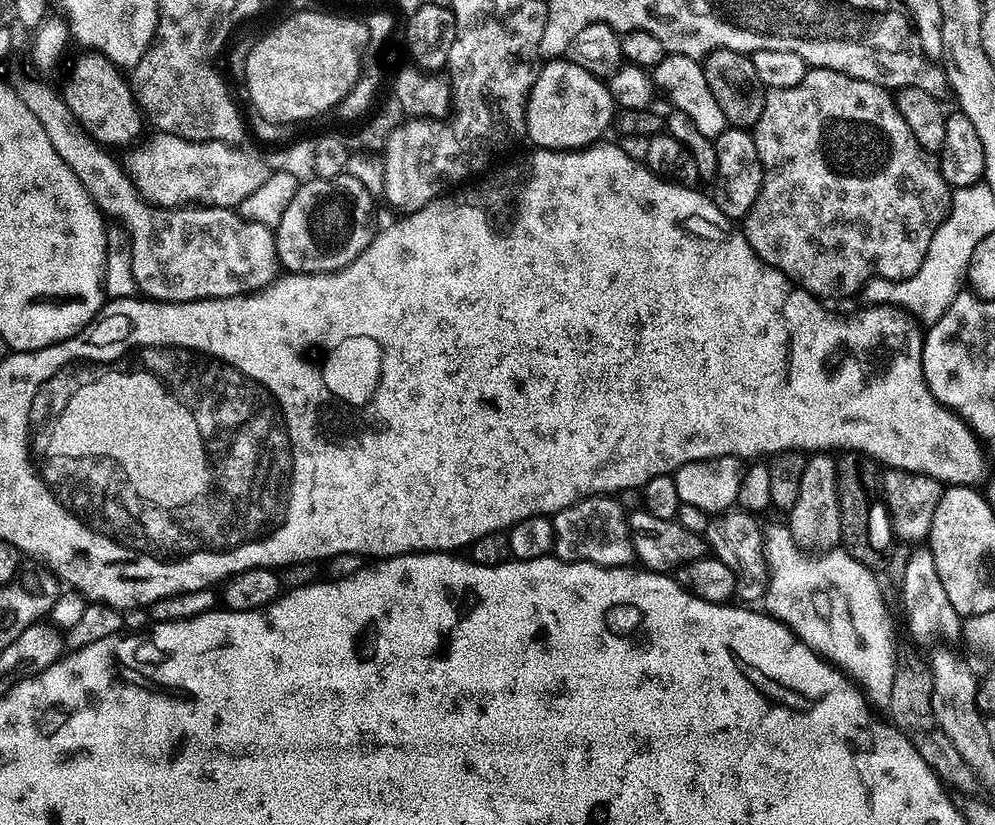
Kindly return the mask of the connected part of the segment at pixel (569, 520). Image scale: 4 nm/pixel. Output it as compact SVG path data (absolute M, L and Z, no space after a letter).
M608 494L587 496L574 506L563 508L551 517L556 535L554 555L557 560L586 560L590 564L601 564L603 568L619 568L633 563L632 540L628 527L628 516L619 504L619 499Z

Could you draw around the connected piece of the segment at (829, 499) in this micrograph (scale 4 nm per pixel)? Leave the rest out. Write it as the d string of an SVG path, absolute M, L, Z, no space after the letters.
M812 454L805 459L798 494L786 512L786 527L797 547L807 554L833 551L842 540L840 531L845 519L840 515L836 489L836 460L830 457L828 454Z

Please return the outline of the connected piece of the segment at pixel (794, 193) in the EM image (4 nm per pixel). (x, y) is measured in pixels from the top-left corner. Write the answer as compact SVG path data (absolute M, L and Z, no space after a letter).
M812 68L798 82L798 86L770 88L764 93L762 114L754 125L756 133L750 136L751 143L758 150L758 158L762 162L764 177L758 198L747 216L743 217L742 235L753 253L767 267L775 268L779 275L800 285L803 291L813 297L825 296L828 300L840 300L843 296L852 296L861 291L871 280L905 280L914 275L918 266L926 258L926 250L930 250L930 238L934 238L934 230L948 217L948 209L952 207L953 189L949 188L942 174L937 157L928 152L914 138L910 126L906 126L906 118L896 105L895 95L880 84L866 82L862 78L850 78L838 70L829 68Z

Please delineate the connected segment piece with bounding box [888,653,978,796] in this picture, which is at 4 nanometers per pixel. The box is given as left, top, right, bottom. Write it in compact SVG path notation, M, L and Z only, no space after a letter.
M904 653L897 659L897 669L894 678L894 685L891 691L891 702L889 713L895 727L911 738L915 749L922 755L926 762L941 781L951 789L955 788L964 792L963 795L972 796L977 793L978 781L976 775L970 770L970 766L962 759L962 754L954 747L944 731L936 726L936 720L932 718L933 712L933 674L927 661L916 660L912 654Z

